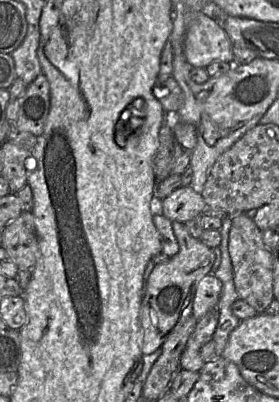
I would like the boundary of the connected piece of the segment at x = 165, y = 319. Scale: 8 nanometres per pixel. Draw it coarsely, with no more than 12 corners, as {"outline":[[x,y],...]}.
{"outline":[[172,221],[179,251],[154,266],[141,302],[145,355],[192,314],[213,249]]}

